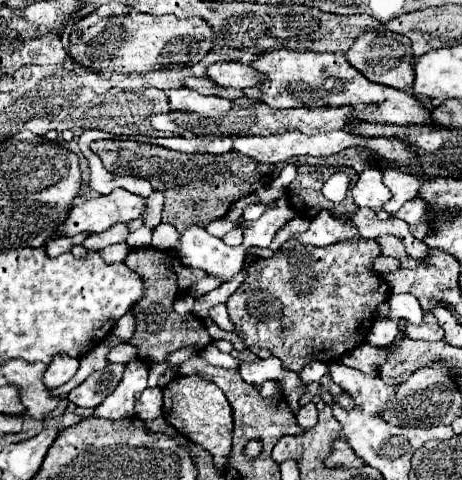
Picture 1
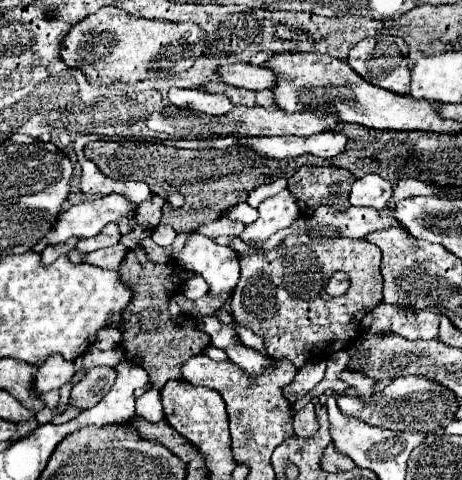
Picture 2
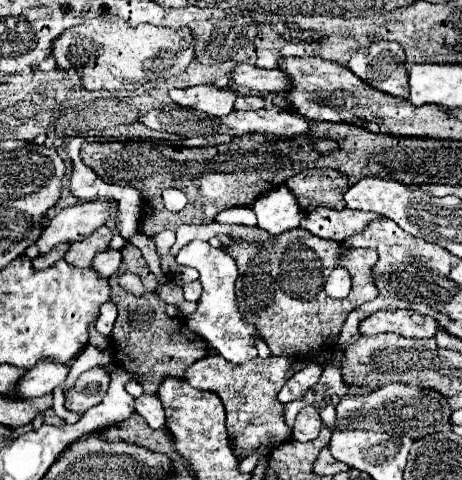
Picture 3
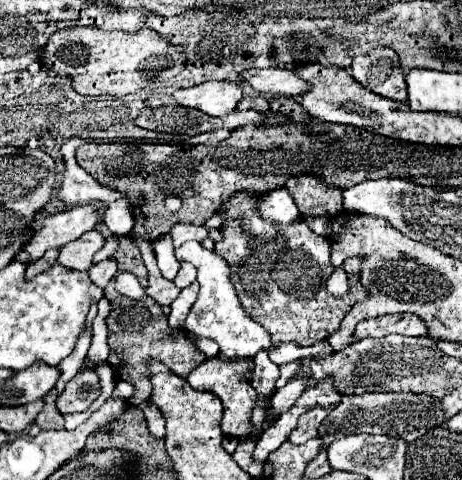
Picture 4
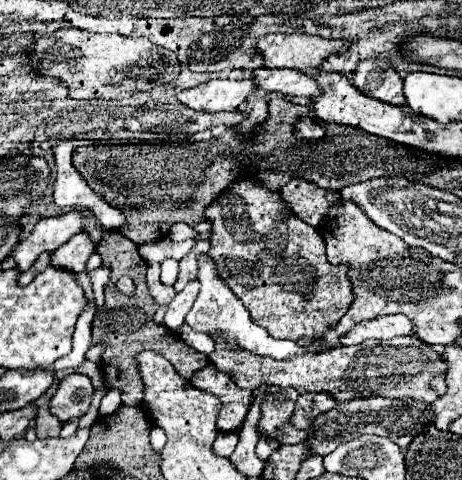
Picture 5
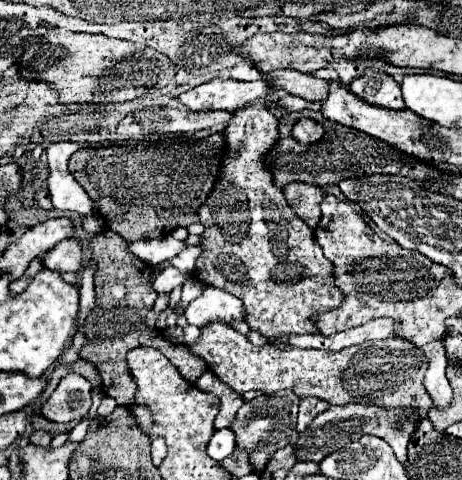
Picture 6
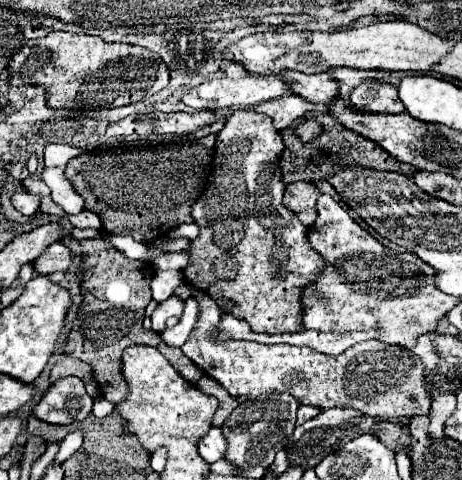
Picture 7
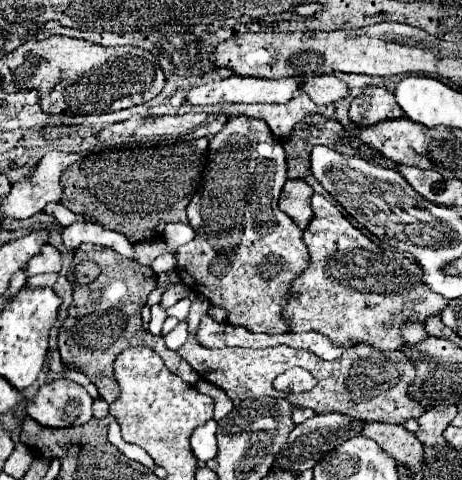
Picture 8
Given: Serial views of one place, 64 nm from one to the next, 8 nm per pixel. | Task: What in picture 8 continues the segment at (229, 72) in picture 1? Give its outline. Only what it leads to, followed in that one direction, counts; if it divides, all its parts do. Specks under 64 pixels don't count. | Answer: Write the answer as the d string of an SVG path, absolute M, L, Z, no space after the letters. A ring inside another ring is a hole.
M326 74L326 76L314 76L310 82L304 80L304 94L310 94L310 98L316 100L316 104L330 104L330 102L334 104L346 98L350 90L334 74Z

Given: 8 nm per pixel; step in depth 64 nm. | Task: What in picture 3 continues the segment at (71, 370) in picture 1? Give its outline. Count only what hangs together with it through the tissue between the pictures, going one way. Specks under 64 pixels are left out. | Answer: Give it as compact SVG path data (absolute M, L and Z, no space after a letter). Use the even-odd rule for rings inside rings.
M40 360L34 368L26 370L26 374L18 380L18 386L4 396L12 400L28 400L50 394L58 384L62 384L68 376L68 368L64 364L56 364L50 360Z

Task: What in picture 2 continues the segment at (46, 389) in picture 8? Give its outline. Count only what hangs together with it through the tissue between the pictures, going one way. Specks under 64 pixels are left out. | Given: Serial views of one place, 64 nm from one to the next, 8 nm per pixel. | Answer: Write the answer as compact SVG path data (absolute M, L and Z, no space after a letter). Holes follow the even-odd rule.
M108 366L90 368L82 376L82 380L72 388L68 404L78 410L88 410L96 406L108 394L108 388L112 388L114 380L116 380L114 368L108 368Z

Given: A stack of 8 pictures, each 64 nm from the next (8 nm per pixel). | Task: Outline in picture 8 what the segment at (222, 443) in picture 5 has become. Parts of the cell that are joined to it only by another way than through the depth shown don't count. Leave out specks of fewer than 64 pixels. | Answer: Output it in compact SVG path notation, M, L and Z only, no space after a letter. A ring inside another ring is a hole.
M208 420L198 426L190 436L190 452L198 462L212 460L216 456L216 422Z

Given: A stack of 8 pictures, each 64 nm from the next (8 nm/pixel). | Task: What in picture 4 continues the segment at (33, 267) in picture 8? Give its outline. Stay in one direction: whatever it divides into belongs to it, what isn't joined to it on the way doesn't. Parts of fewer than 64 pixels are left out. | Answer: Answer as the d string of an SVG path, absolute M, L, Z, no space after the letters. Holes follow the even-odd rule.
M98 230L84 232L84 236L80 236L78 240L60 248L56 262L72 270L88 270L92 266L92 256L102 246L104 246L104 236Z

